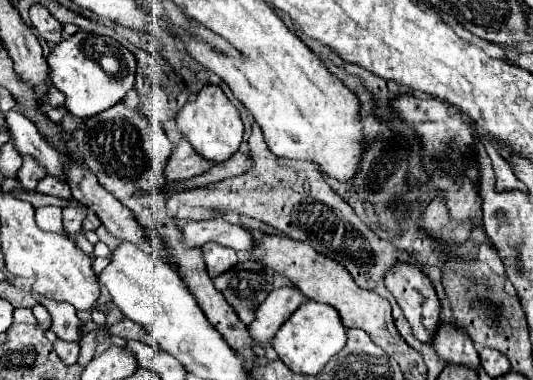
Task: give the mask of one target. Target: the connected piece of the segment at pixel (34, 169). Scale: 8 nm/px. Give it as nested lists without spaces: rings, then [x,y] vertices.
[[[23,156],[23,166],[17,172],[17,180],[21,182],[21,186],[25,190],[35,190],[37,182],[43,178],[45,178],[45,170],[31,156]]]

